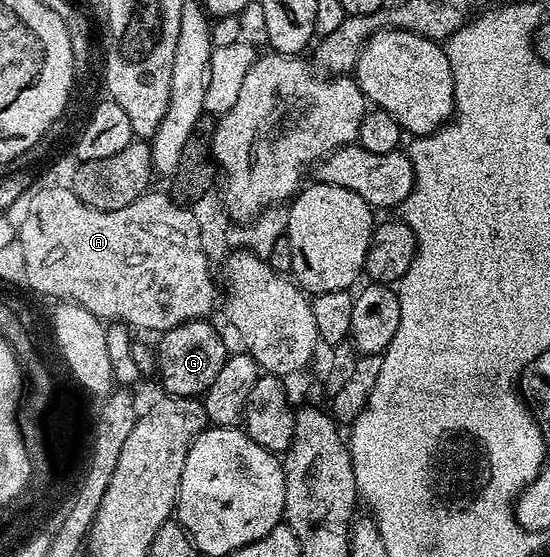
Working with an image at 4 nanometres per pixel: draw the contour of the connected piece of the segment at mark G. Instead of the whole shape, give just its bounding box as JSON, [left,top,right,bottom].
[157,320,229,398]

